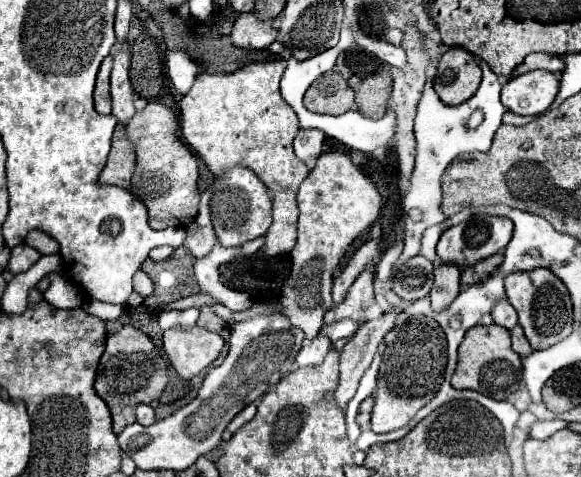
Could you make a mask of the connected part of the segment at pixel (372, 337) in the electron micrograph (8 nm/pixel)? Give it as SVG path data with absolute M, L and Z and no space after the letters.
M397 309L383 313L377 319L365 321L357 333L347 341L347 345L341 351L341 379L339 379L339 387L335 391L335 403L339 409L345 409L347 403L353 399L357 385L363 377L363 373L369 369L373 355L377 353L379 343L383 341L383 337L395 327L395 319L397 319Z

